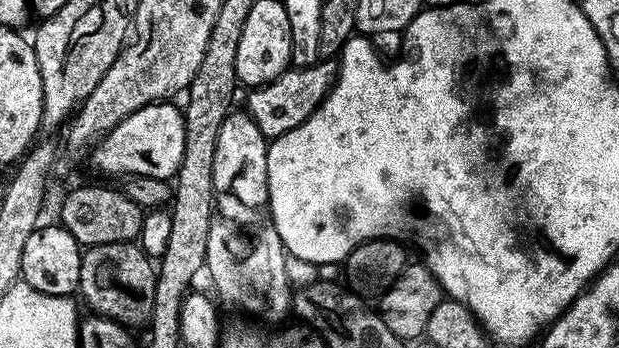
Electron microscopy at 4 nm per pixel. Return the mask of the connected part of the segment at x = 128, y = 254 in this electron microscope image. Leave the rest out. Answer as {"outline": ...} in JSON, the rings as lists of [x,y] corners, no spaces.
{"outline":[[[136,241],[123,243],[99,244],[88,247],[81,256],[81,271],[79,272],[80,301],[90,306],[94,315],[110,318],[118,322],[120,326],[134,328],[144,327],[148,323],[151,312],[155,308],[155,284],[157,272],[149,255],[141,251]]]}

